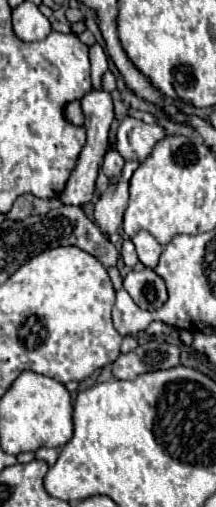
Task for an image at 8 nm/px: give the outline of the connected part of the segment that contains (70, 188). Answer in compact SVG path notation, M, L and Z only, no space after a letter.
M90 90L82 100L82 110L84 110L84 116L86 116L86 122L84 122L84 128L86 128L86 144L80 152L80 158L78 158L78 164L64 188L64 192L60 194L60 200L64 204L74 204L74 206L82 206L86 202L90 202L92 198L92 192L94 192L94 182L96 182L96 176L98 176L98 168L102 164L102 158L106 154L106 148L108 148L108 132L110 132L110 124L114 120L114 106L112 106L112 98L106 90Z

